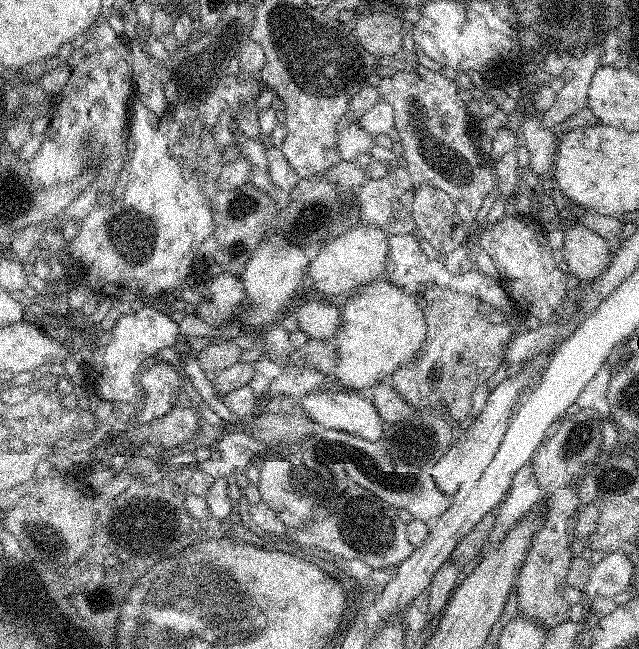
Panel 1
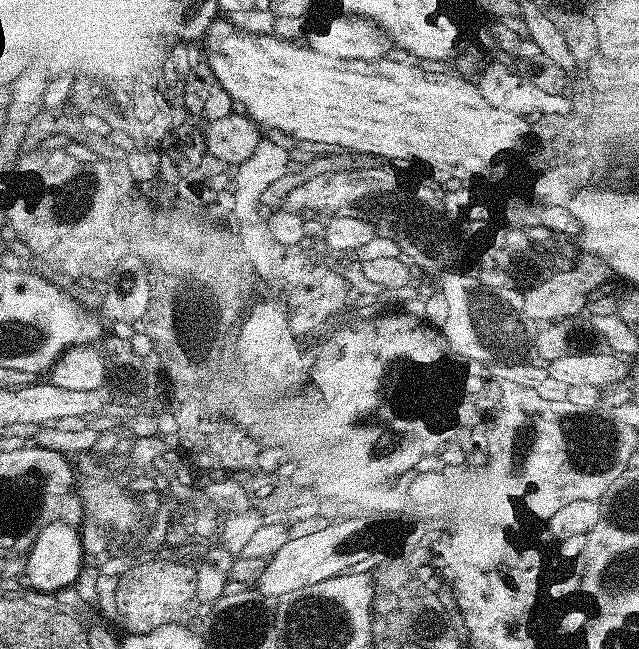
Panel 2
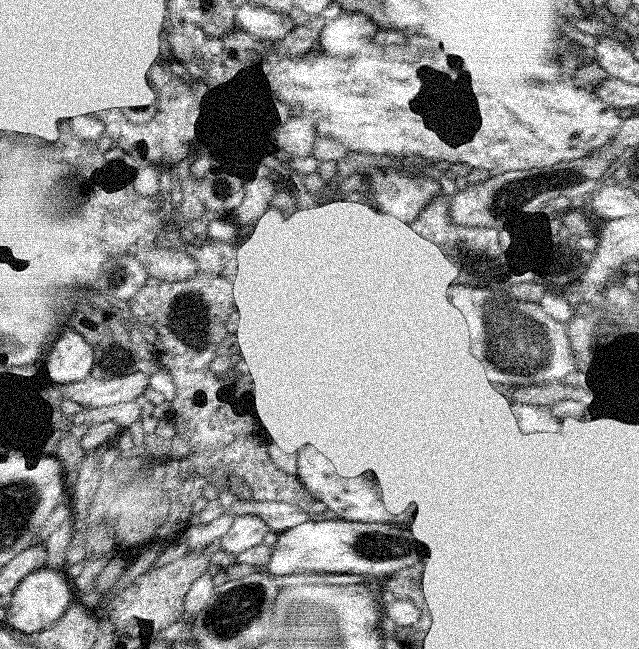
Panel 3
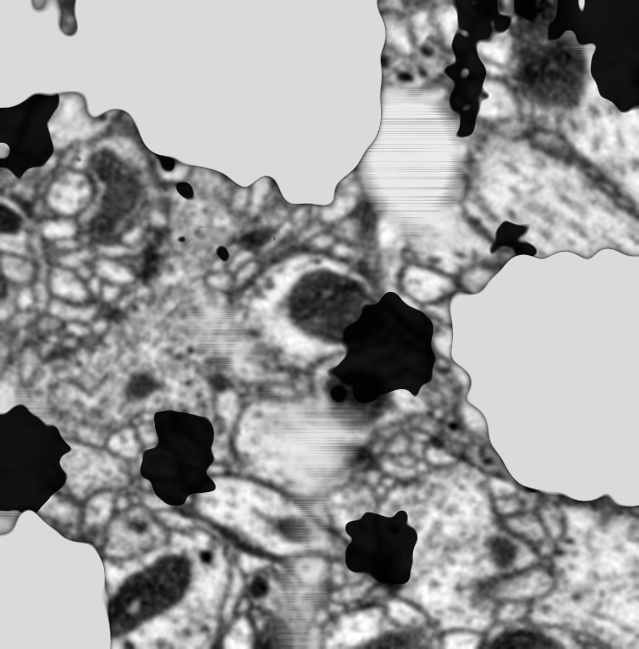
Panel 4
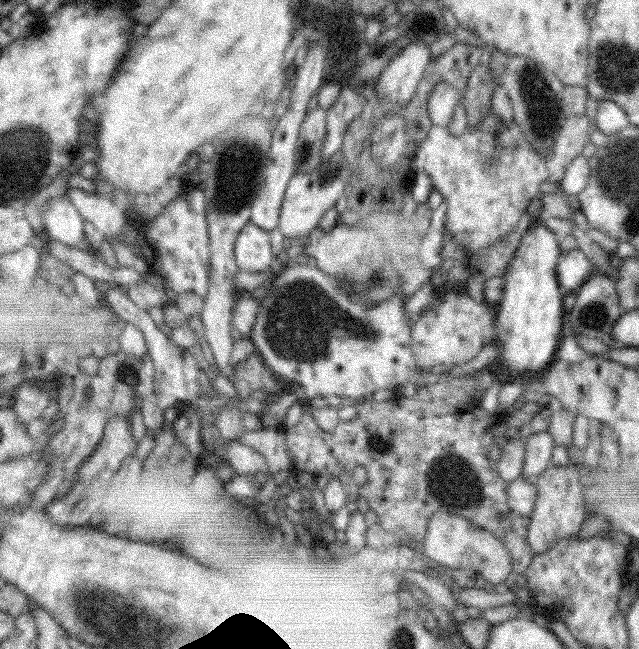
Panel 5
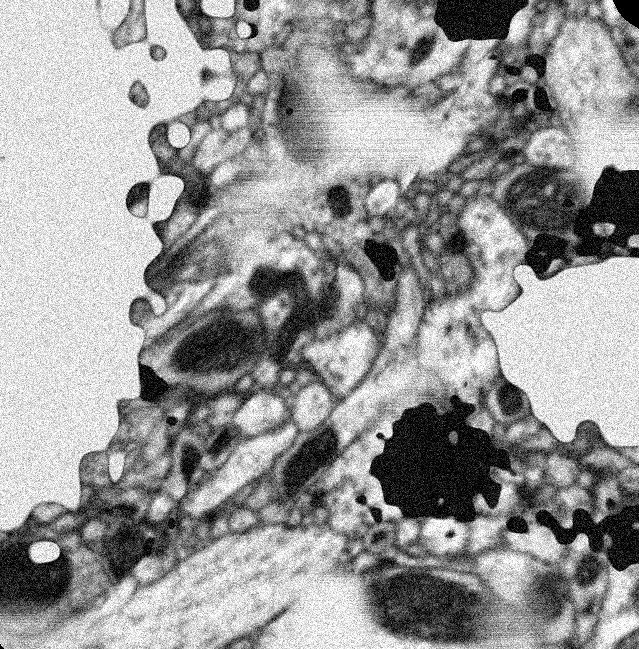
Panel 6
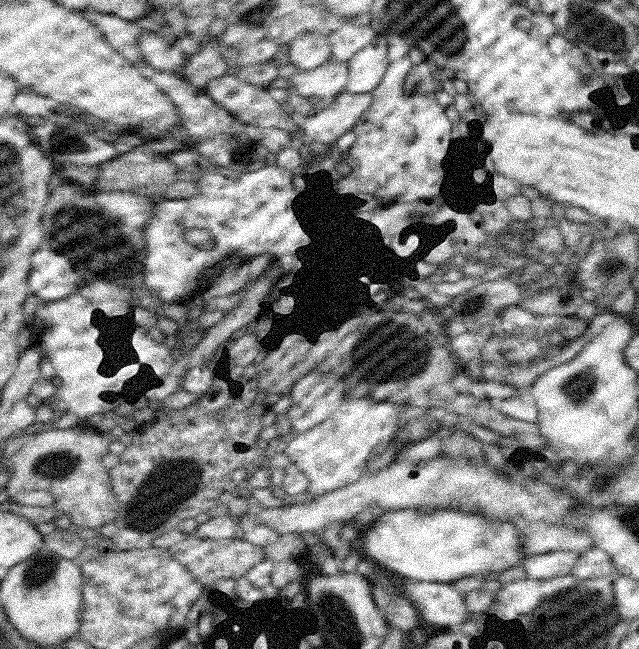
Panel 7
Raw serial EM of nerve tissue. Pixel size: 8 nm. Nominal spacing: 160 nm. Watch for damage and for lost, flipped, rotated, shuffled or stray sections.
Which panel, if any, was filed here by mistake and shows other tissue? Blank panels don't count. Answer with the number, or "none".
1

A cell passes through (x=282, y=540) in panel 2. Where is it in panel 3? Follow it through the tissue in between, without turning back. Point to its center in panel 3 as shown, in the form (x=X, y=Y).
(x=247, y=533)

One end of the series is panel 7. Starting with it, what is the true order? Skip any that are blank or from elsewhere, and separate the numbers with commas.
7, 6, 5, 4, 3, 2

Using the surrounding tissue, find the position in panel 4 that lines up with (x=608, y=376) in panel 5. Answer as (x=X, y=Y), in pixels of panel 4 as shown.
(x=206, y=582)

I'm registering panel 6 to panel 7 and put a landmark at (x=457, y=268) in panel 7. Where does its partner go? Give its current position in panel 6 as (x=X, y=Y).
(x=252, y=423)

